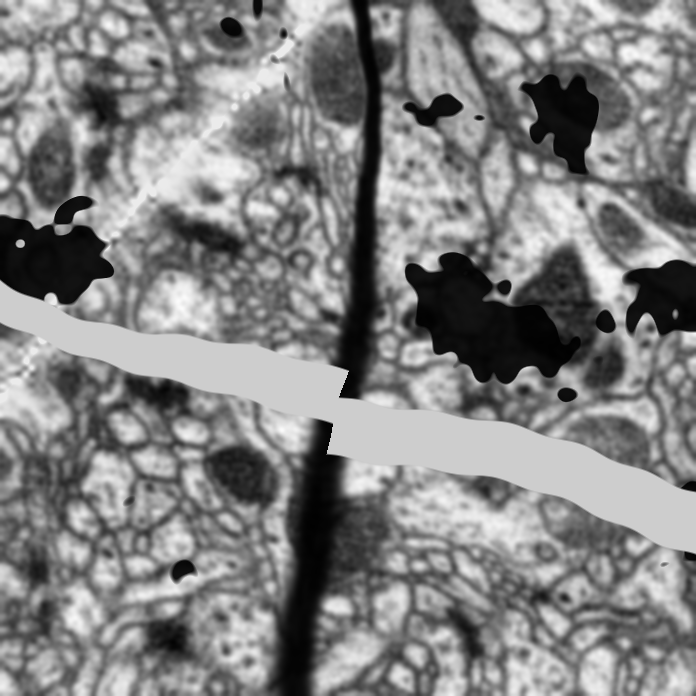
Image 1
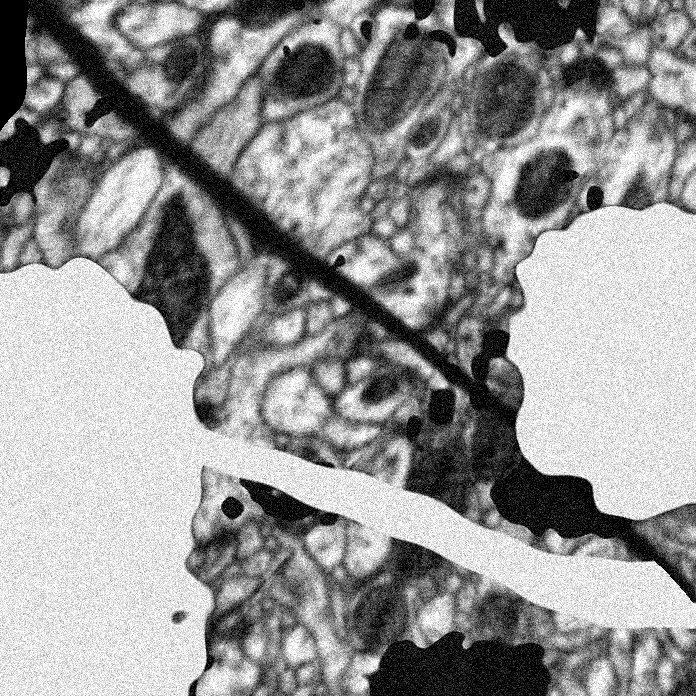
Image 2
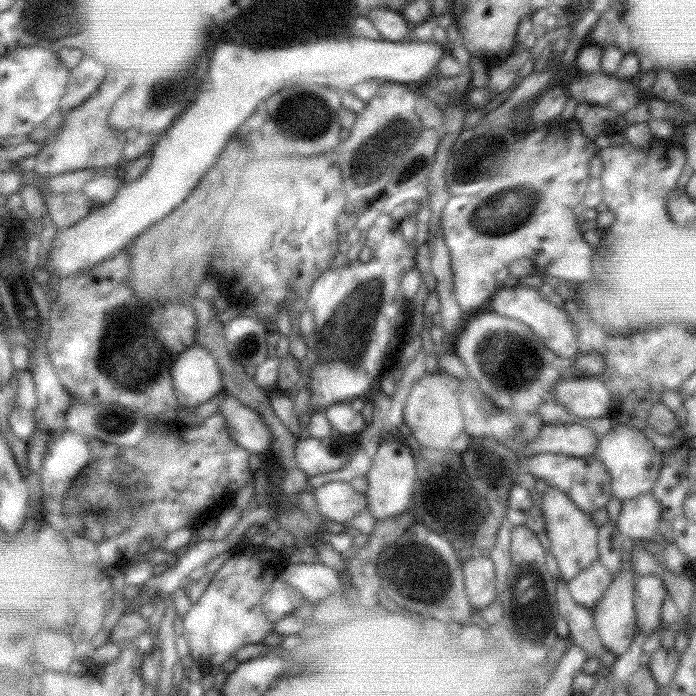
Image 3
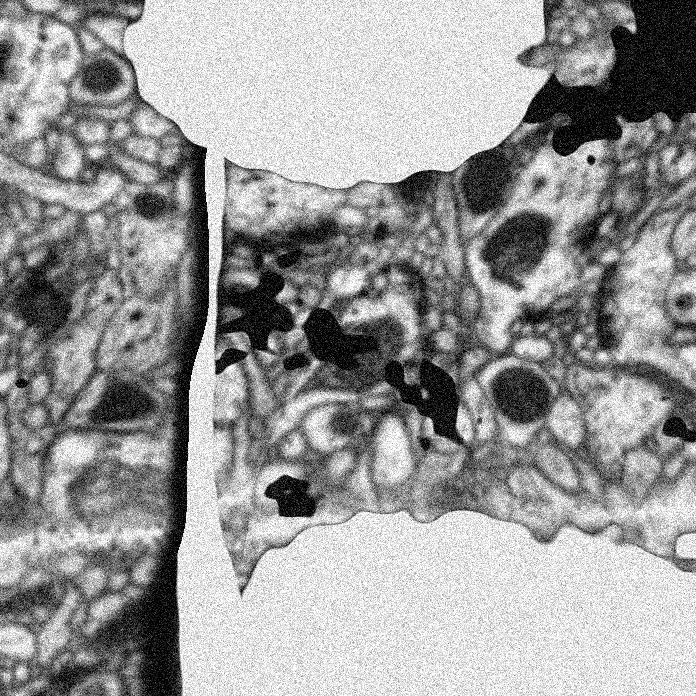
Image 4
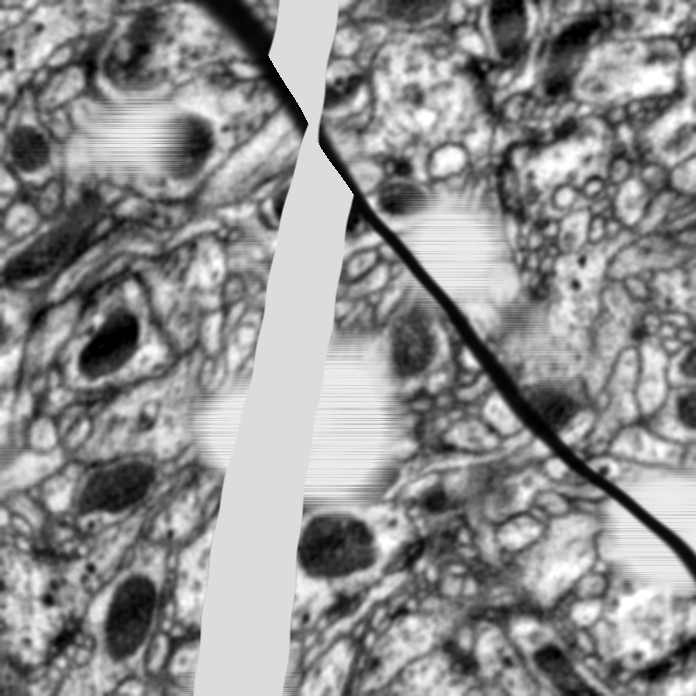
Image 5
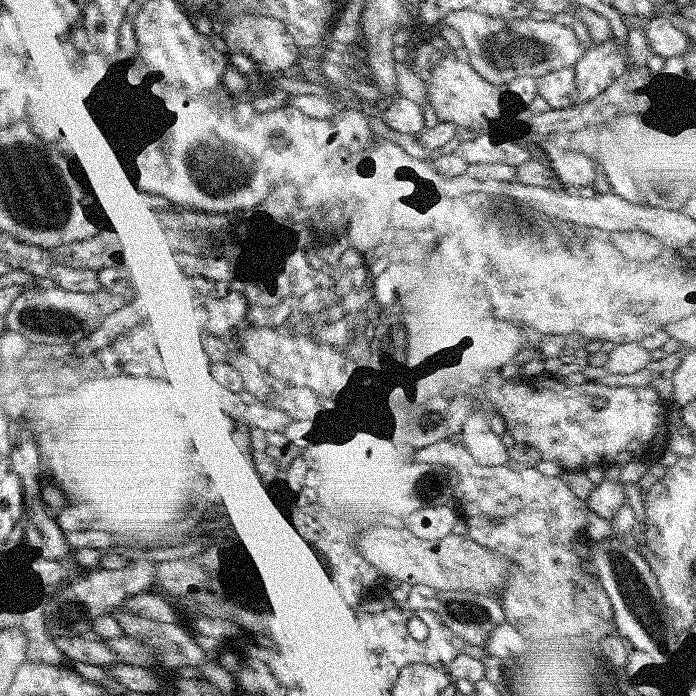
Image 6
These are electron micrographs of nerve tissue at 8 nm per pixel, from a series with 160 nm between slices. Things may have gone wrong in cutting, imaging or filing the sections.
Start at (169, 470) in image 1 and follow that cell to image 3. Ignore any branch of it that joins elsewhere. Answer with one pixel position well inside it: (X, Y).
(577, 441)

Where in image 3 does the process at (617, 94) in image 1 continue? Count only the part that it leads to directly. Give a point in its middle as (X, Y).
(84, 142)

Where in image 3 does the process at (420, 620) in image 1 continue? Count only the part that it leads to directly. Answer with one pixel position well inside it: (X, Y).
(220, 622)

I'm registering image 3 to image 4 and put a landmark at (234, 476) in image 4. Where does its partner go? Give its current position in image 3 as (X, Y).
(246, 482)

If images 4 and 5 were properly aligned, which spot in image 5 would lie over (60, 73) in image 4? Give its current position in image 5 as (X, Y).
(3, 107)

